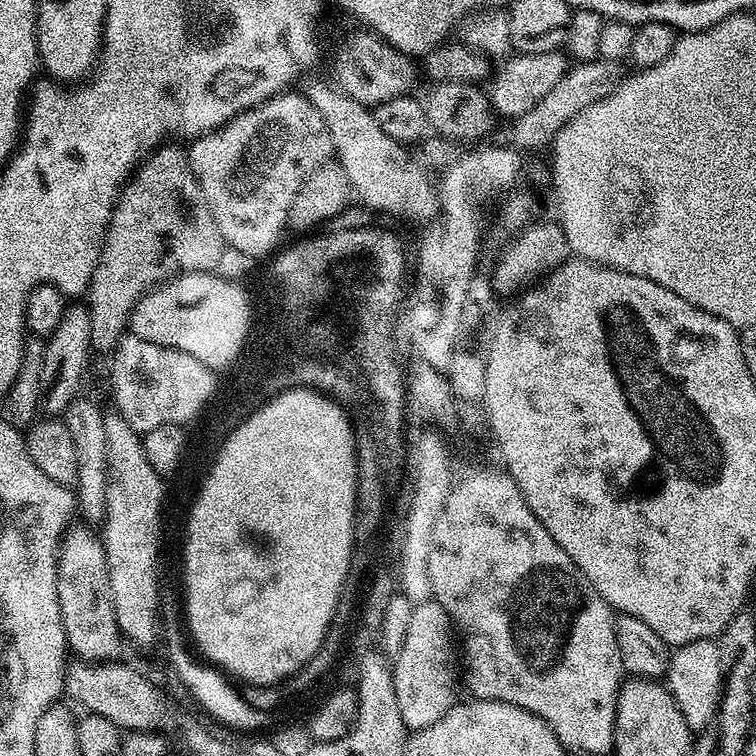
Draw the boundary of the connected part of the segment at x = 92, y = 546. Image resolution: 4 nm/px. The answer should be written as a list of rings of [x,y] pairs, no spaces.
[[[73,523],[60,541],[58,566],[58,606],[62,614],[64,639],[73,657],[89,662],[116,662],[121,659],[120,627],[114,618],[110,578],[104,541],[83,523]]]

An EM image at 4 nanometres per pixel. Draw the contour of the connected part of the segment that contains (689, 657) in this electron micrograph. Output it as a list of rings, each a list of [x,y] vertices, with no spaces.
[[[715,639],[686,642],[686,646],[675,649],[668,658],[666,687],[671,692],[678,710],[686,718],[686,726],[693,734],[700,734],[707,724],[711,725],[720,710],[720,693],[724,691],[724,663],[720,657],[720,645]]]

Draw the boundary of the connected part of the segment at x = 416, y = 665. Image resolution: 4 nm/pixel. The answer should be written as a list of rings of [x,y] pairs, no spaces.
[[[429,599],[413,607],[410,626],[406,629],[406,642],[402,642],[392,669],[394,694],[398,694],[398,711],[402,714],[405,729],[434,726],[434,722],[438,722],[438,718],[457,703],[458,660],[452,657],[452,636],[452,619],[438,601]]]

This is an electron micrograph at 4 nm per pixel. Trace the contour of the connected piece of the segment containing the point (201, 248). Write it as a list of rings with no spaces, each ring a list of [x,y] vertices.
[[[161,146],[151,153],[137,167],[136,171],[128,178],[128,183],[120,189],[120,197],[116,199],[116,205],[112,211],[112,217],[108,223],[108,229],[104,235],[104,242],[100,246],[100,257],[98,258],[98,266],[94,266],[94,270],[88,277],[88,290],[86,293],[86,305],[90,314],[90,334],[92,335],[92,346],[97,353],[104,352],[104,354],[111,353],[112,349],[116,347],[116,343],[120,341],[121,336],[125,335],[128,319],[132,313],[132,308],[140,301],[141,296],[145,292],[161,285],[166,280],[171,280],[173,276],[182,272],[210,272],[216,269],[218,262],[226,245],[218,226],[214,222],[214,218],[208,209],[206,198],[202,194],[202,190],[198,186],[198,182],[192,173],[192,167],[188,165],[186,159],[186,152],[183,147],[181,148],[167,148],[168,146]]]

